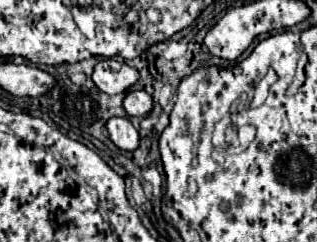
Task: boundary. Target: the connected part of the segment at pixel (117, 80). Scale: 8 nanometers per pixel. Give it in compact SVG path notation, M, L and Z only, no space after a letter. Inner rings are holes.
M101 60L93 68L91 80L105 94L121 94L139 80L139 72L119 60Z

